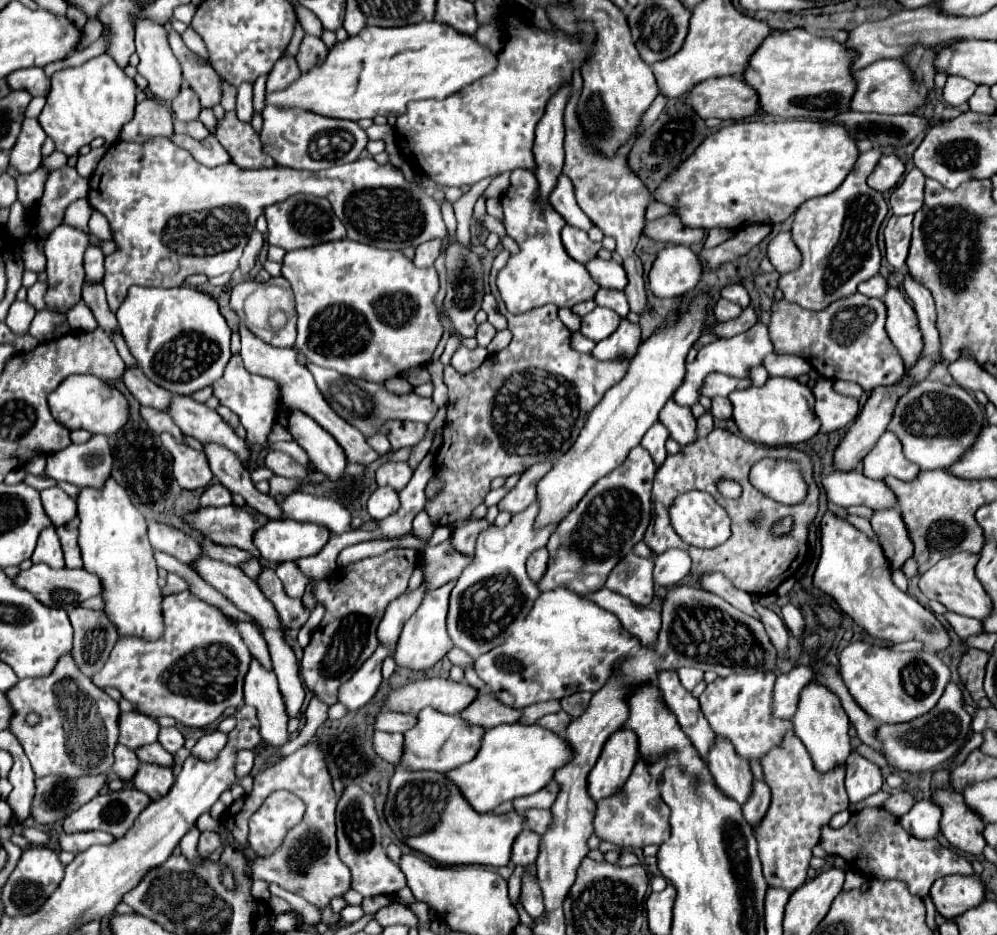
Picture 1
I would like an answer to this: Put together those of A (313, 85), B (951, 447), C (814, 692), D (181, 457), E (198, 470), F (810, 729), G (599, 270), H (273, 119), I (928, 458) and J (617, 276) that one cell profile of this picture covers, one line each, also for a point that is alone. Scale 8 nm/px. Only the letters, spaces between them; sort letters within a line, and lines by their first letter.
A
B I
C F
D E
G J
H

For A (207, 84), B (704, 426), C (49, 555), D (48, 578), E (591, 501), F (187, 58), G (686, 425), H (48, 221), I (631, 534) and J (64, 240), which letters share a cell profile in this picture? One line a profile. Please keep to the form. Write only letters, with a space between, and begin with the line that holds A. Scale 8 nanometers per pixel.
A F
B
C
D
E I
G
H
J

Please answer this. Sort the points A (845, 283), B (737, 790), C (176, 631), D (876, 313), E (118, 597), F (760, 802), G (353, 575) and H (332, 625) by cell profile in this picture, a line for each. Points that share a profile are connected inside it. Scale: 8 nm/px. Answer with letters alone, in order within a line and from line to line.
A
B
C
D
E
F
G H

